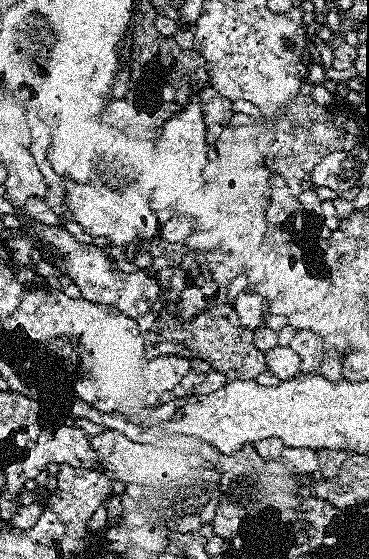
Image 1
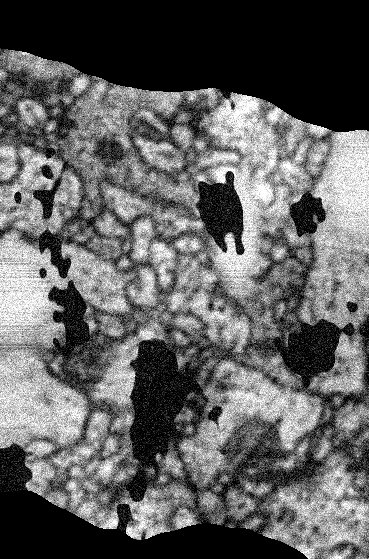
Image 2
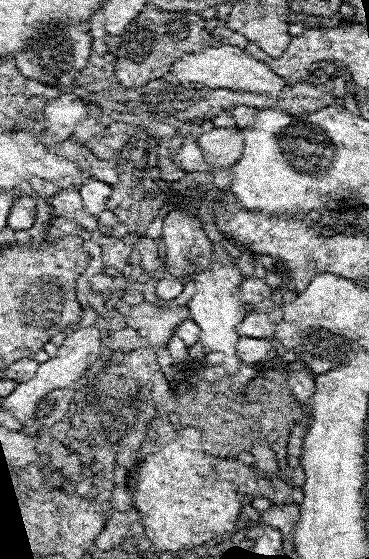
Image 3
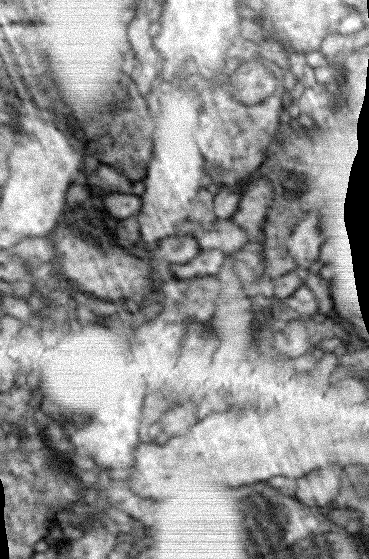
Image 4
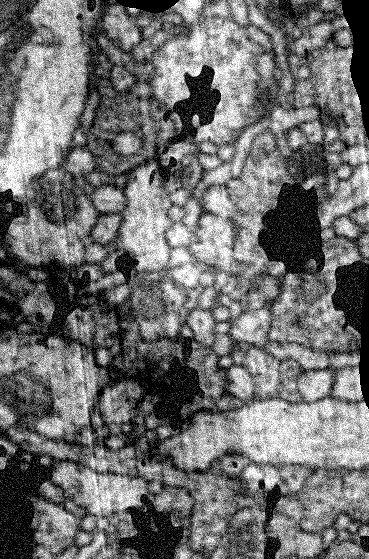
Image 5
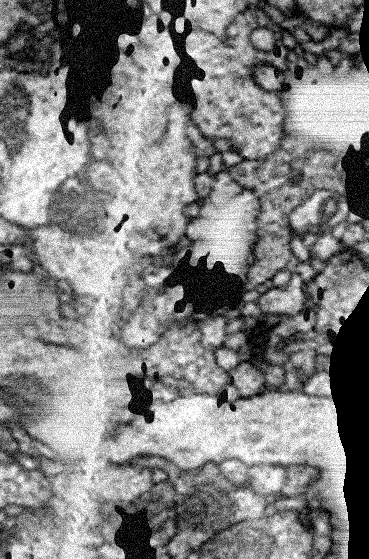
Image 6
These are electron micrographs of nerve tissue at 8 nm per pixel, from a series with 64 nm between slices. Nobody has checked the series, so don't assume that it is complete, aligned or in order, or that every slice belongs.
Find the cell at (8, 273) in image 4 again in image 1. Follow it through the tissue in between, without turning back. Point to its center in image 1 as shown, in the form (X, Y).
(37, 209)

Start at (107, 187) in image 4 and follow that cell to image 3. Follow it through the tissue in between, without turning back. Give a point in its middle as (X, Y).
(301, 384)

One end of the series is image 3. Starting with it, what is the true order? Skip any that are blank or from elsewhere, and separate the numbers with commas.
3, 5, 1, 6, 2, 4

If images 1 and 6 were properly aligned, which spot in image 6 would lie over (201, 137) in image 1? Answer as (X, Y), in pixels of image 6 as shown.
(186, 172)

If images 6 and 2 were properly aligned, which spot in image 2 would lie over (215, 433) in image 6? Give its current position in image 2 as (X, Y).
(344, 276)

